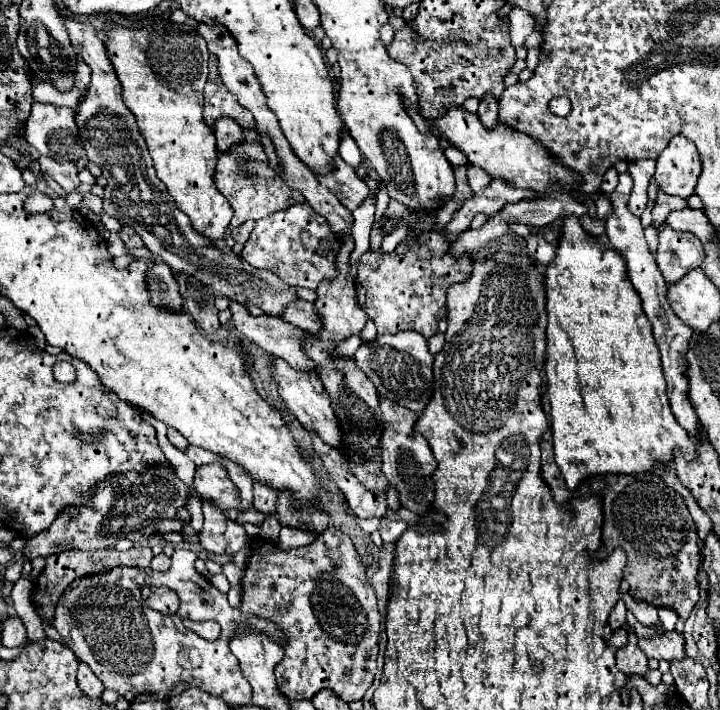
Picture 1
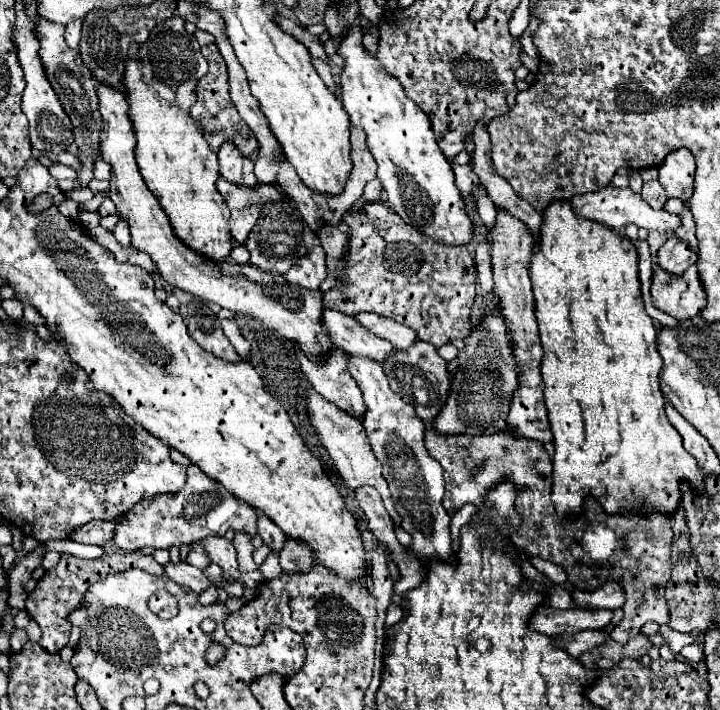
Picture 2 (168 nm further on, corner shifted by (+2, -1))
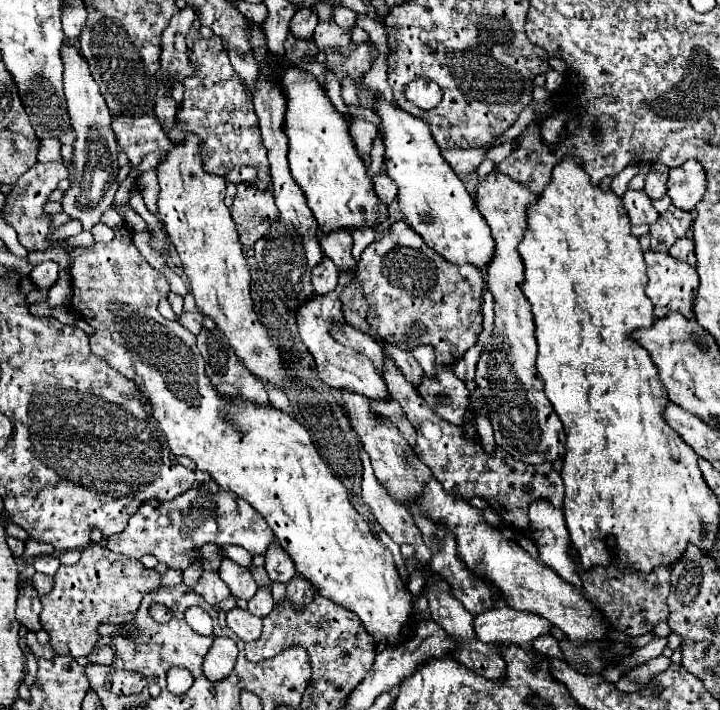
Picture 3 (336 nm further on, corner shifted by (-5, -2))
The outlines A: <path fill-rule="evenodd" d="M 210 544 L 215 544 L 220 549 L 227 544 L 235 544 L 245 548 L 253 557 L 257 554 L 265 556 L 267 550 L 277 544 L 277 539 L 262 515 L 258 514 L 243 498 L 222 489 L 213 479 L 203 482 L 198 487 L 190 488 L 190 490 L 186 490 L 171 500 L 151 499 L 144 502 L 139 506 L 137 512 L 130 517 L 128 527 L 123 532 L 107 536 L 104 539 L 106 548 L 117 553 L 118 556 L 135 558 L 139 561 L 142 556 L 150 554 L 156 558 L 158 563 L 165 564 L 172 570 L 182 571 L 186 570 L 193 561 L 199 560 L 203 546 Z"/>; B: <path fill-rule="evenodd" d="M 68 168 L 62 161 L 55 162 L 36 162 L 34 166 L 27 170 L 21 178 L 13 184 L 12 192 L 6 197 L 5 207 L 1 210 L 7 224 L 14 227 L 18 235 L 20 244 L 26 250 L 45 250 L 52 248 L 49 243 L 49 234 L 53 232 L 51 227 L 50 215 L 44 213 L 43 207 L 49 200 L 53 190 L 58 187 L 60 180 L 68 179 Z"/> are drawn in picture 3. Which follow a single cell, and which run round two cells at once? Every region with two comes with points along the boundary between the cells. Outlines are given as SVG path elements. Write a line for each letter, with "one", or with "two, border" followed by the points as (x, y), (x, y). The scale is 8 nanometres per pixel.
A: one
B: one

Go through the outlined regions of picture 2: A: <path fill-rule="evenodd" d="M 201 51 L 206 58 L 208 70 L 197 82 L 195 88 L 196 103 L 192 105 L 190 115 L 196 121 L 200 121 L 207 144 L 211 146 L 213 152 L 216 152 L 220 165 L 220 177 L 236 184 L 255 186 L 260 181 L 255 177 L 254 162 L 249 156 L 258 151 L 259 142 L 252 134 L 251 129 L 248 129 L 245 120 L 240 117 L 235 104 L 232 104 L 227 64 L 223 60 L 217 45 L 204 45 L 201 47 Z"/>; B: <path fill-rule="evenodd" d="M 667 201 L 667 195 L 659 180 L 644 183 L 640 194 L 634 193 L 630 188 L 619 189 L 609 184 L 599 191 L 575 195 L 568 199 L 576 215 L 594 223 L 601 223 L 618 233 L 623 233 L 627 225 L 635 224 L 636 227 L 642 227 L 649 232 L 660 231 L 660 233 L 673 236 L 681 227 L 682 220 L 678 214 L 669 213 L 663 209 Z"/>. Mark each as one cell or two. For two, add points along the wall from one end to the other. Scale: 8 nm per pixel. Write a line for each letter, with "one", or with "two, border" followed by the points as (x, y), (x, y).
A: two, border (216, 152), (221, 143), (229, 138), (235, 144), (235, 147), (248, 157)
B: two, border (640, 194), (652, 207), (662, 209)

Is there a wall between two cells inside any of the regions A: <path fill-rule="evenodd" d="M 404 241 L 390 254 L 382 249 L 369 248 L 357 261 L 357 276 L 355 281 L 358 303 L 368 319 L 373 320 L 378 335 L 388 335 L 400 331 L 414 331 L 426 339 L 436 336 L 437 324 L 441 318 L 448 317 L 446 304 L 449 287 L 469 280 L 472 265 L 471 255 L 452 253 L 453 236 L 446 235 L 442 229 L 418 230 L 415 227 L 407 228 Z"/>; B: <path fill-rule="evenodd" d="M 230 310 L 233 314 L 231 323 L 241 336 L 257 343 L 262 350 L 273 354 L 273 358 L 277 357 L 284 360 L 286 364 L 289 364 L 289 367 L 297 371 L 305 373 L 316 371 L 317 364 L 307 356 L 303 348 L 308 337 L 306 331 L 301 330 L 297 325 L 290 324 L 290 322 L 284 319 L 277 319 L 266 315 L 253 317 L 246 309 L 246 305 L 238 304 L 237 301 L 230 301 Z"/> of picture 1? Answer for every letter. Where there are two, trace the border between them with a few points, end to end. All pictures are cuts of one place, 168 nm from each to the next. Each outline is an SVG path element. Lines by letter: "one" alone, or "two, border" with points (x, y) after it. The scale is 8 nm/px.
A: one
B: one

